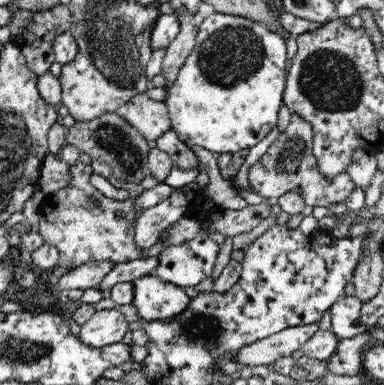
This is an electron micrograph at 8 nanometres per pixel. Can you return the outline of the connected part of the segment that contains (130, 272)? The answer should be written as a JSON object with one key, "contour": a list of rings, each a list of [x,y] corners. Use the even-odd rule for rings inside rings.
{"contour":[[[158,257],[148,259],[136,259],[129,260],[128,262],[120,262],[113,264],[110,268],[110,272],[104,274],[100,284],[98,284],[98,290],[106,290],[106,288],[112,288],[119,282],[132,282],[144,274],[153,274],[158,266]]]}

